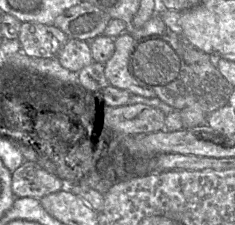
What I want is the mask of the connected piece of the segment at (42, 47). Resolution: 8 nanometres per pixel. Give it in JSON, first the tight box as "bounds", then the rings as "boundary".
{"bounds":[17,21,70,58],"boundary":[[[29,21],[22,22],[17,39],[26,55],[55,58],[70,38],[54,25]]]}

